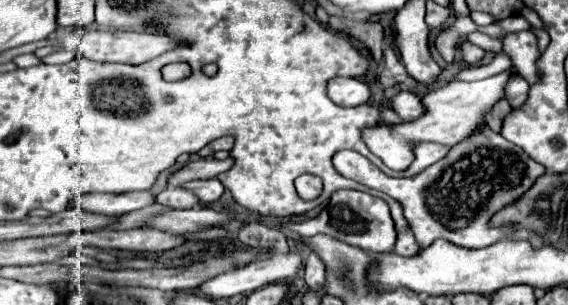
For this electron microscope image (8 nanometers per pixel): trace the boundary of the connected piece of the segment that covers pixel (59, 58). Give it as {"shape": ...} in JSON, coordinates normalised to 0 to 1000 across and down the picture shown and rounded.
{"shape":[[[106,164],[106,170],[92,170],[92,177],[85,177],[85,184],[70,190],[70,197],[74,197],[77,210],[113,210],[113,203],[123,203],[130,184],[134,184],[134,177],[127,177],[127,170]]]}

